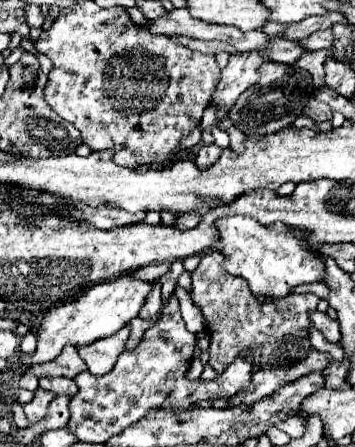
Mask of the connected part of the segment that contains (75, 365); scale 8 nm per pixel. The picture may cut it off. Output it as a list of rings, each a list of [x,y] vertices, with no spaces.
[[[66,346],[62,350],[62,354],[50,362],[50,364],[42,364],[42,366],[34,366],[30,370],[30,374],[42,378],[42,376],[66,376],[66,378],[74,378],[78,376],[78,372],[84,372],[88,366],[86,362],[82,362],[82,358],[78,356],[78,350],[74,346]]]

